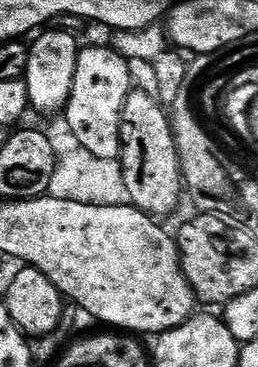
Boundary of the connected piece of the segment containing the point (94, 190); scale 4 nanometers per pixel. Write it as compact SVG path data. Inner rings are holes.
M63 116L55 117L45 129L47 140L53 145L56 156L54 175L51 176L47 195L58 200L90 204L92 207L122 207L131 205L130 192L123 179L119 159L102 160L82 147L73 135L69 122Z

